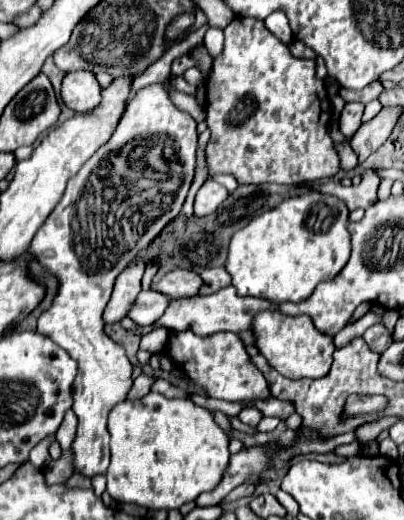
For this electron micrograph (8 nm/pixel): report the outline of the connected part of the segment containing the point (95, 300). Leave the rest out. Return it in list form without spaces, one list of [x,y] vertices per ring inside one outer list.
[[[152,84],[142,88],[136,98],[128,102],[110,140],[96,150],[96,154],[80,168],[74,178],[70,178],[62,200],[52,210],[46,224],[38,230],[34,242],[30,244],[32,258],[42,264],[46,272],[54,274],[60,282],[52,306],[42,314],[42,318],[38,318],[38,332],[52,338],[78,362],[78,376],[72,386],[72,410],[78,416],[78,432],[72,450],[74,468],[88,478],[104,474],[108,468],[110,434],[106,428],[106,416],[110,408],[126,400],[126,394],[132,386],[132,364],[128,362],[124,348],[104,334],[102,312],[110,300],[118,274],[134,260],[142,246],[148,246],[162,232],[162,226],[166,226],[170,218],[176,218],[180,214],[190,184],[194,180],[196,148],[196,120],[188,112],[182,112],[172,104],[164,86]]]

